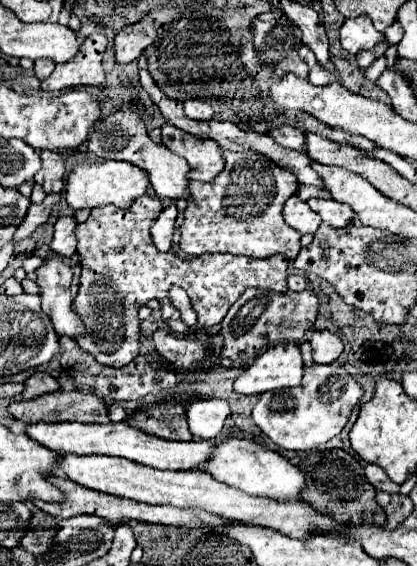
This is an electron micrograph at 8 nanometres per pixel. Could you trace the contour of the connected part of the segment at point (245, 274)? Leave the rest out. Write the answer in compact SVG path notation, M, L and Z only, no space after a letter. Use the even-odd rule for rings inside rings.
M142 195L130 209L118 209L112 205L92 209L88 221L76 227L82 275L80 291L74 299L74 311L86 327L86 335L80 335L80 339L74 341L98 363L108 367L124 367L138 355L138 309L150 299L156 299L156 291L170 291L172 285L184 287L194 311L198 313L200 327L218 325L232 303L240 299L240 293L250 287L274 293L288 291L288 259L284 259L284 255L254 259L230 253L207 253L186 260L170 251L160 253L152 243L150 225L158 219L162 209L164 207L158 197ZM96 269L104 269L106 273L100 277L106 279L102 281L102 287L98 287L100 281L96 277ZM84 275L88 275L90 283ZM116 289L120 289L120 295L116 295Z

